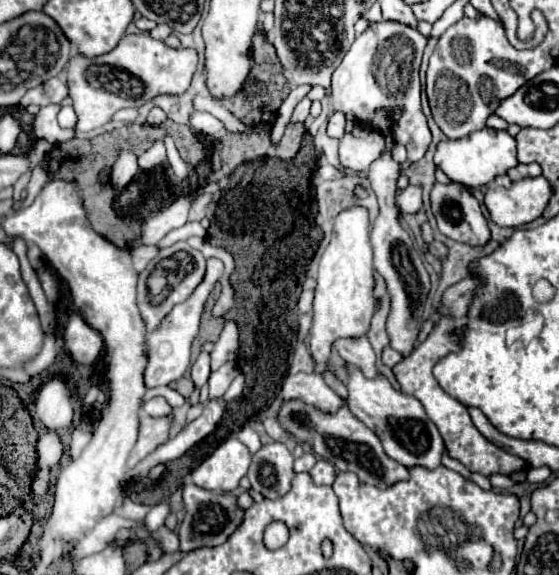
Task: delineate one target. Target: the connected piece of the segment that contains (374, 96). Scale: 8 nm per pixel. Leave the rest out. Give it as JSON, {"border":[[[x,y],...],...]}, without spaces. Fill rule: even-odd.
{"border":[[[387,20],[371,24],[369,30],[357,36],[331,80],[331,104],[335,110],[355,116],[357,122],[369,130],[377,130],[383,136],[391,134],[397,144],[407,148],[407,160],[401,164],[401,170],[421,160],[431,144],[431,130],[421,110],[419,84],[419,66],[425,44],[427,38],[405,24]],[[397,106],[401,112],[399,118],[393,118]]]}

